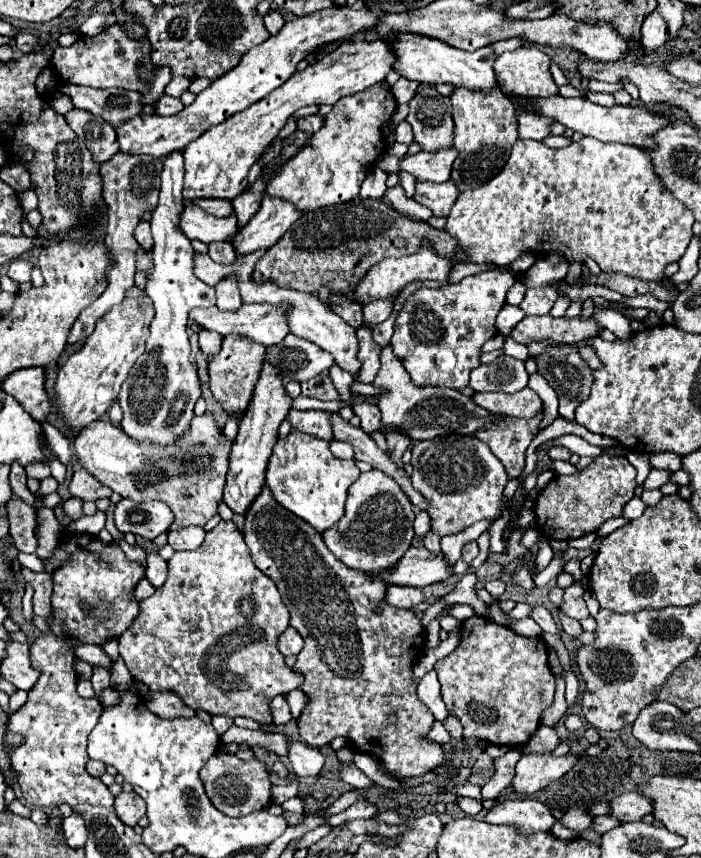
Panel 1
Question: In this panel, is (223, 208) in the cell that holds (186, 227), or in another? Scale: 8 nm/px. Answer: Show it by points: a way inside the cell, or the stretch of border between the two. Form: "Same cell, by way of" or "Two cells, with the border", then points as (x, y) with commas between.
Two cells, with the border (193, 200), (198, 207), (201, 207), (214, 217), (228, 218), (233, 214)

